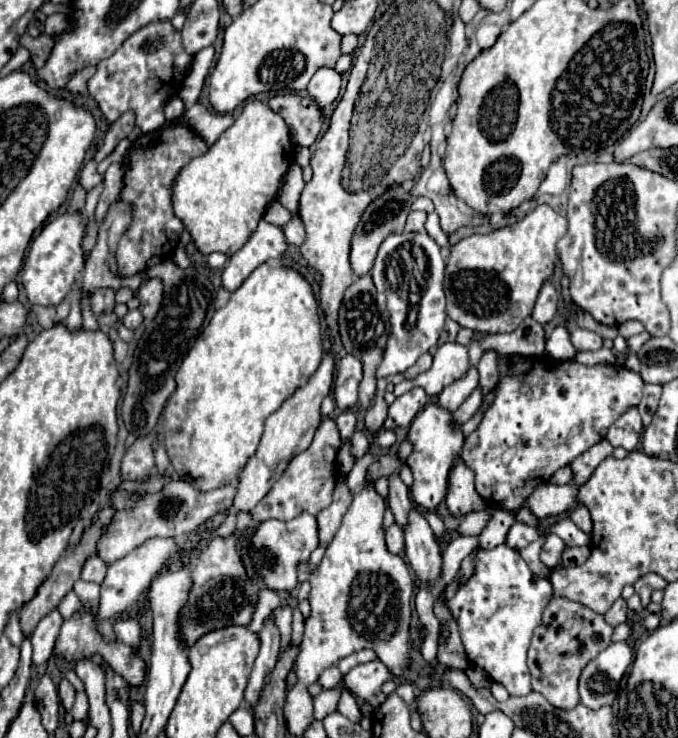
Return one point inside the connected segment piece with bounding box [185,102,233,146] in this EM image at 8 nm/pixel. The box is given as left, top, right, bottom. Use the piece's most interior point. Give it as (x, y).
(209, 125)

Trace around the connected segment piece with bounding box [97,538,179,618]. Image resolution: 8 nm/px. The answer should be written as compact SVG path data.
M155 538L155 540L147 540L147 544L141 544L139 548L131 550L127 556L123 556L123 560L117 560L115 564L111 564L107 570L107 576L101 584L101 598L99 598L99 610L97 610L99 616L111 618L115 614L129 612L137 604L139 596L143 596L149 590L153 578L161 572L165 562L173 554L177 554L177 550L179 550L179 540Z

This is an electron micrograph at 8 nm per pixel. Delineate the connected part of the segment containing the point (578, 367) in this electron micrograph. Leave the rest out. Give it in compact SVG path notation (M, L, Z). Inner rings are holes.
M501 356L499 370L501 376L497 384L497 396L491 408L485 412L479 428L465 438L461 458L475 472L475 490L489 506L515 512L519 522L537 524L537 518L529 510L519 510L525 498L533 492L535 486L545 484L557 468L567 466L573 458L577 458L597 440L601 440L607 428L629 406L637 406L641 400L643 380L637 372L627 370L621 364L585 366L575 360L561 362L547 356L527 358L513 366L507 366Z

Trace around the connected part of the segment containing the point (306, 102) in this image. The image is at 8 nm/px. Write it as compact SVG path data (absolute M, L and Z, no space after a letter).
M279 94L269 100L269 106L283 116L291 130L291 142L297 146L311 146L323 128L323 108L311 96Z

